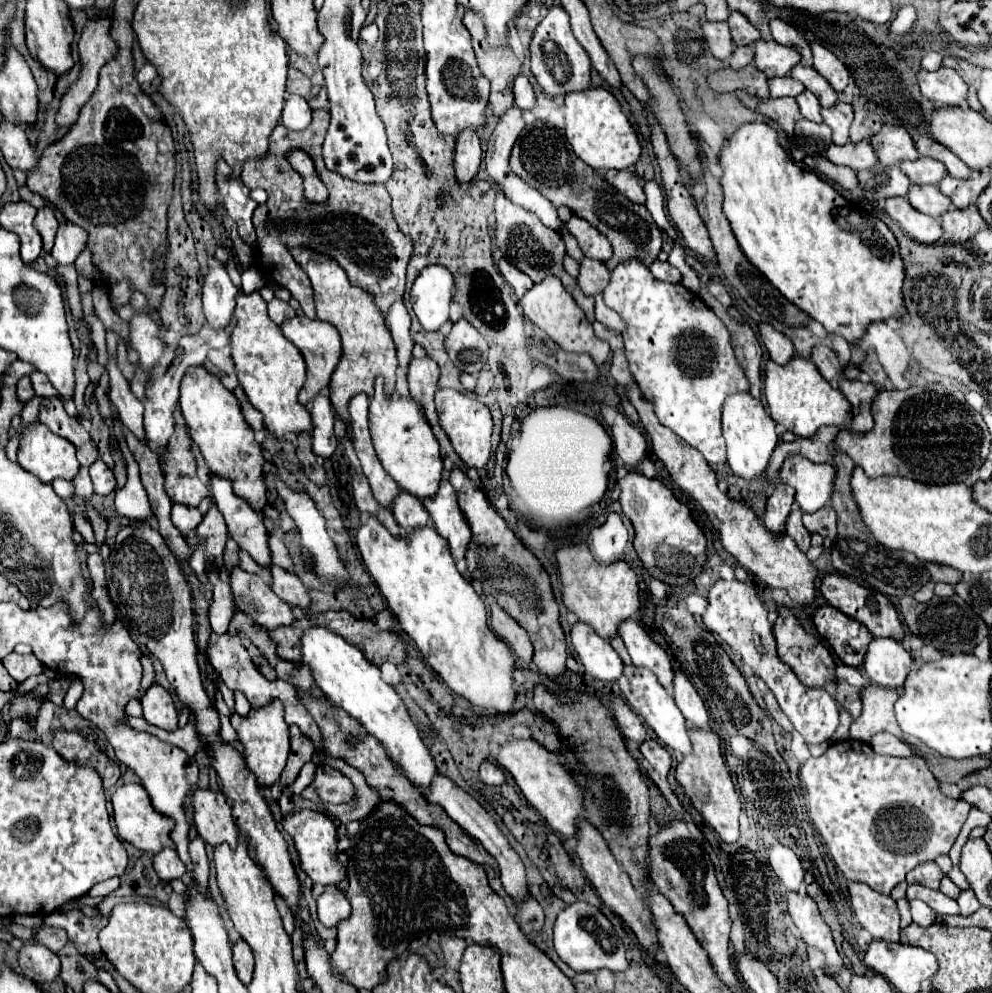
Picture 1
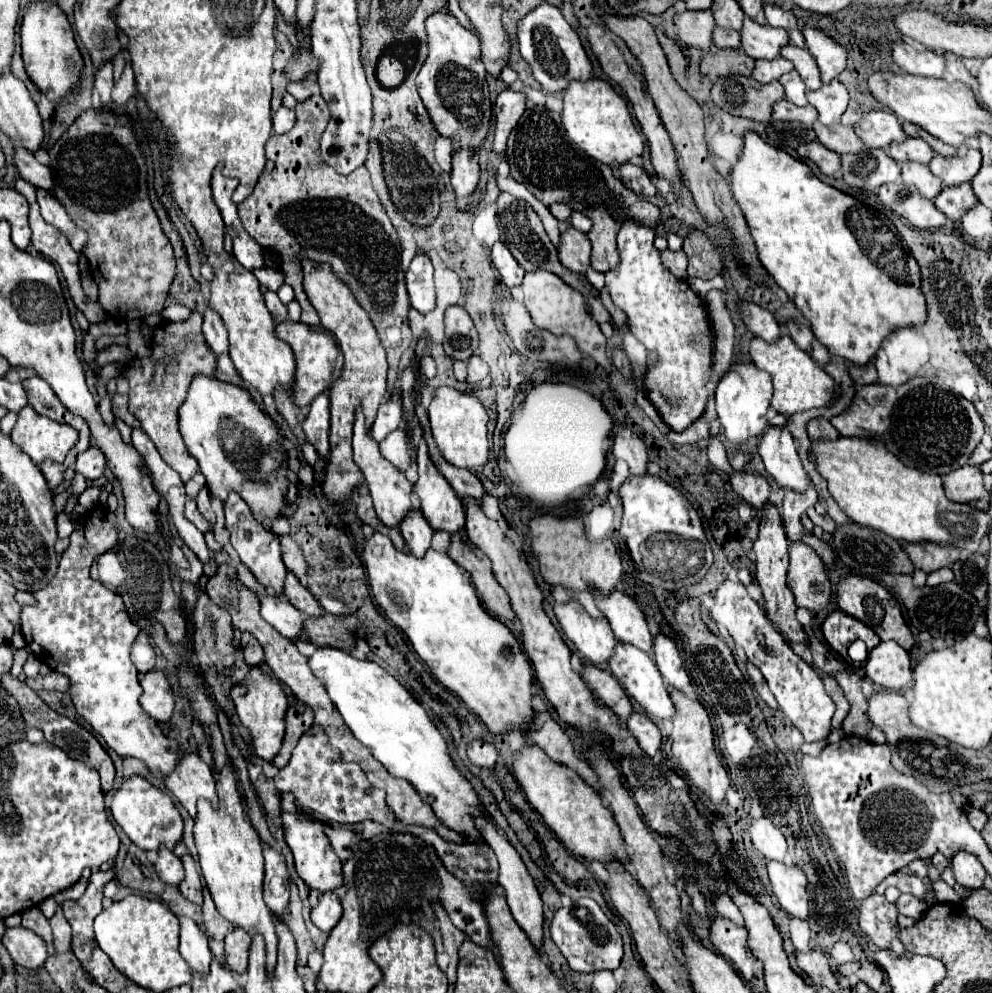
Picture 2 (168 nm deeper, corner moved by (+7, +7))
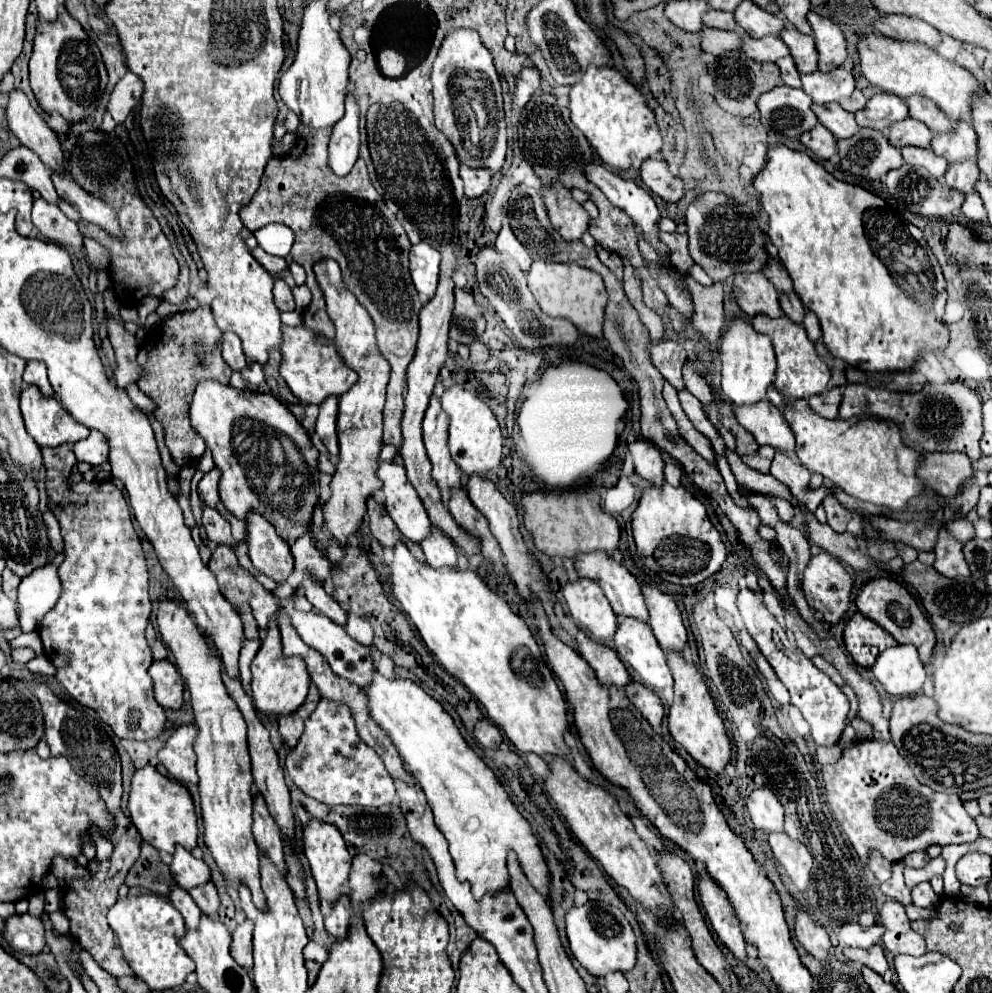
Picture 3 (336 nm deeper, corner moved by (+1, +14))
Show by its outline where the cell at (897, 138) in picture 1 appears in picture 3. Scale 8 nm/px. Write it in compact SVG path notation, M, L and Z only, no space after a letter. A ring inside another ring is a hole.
M878 93L866 103L864 111L856 111L854 115L860 127L888 131L892 123L904 121L908 117L908 107L904 99L892 93Z

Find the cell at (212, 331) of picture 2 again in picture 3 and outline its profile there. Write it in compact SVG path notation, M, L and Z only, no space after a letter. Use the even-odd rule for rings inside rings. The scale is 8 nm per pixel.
M222 333L222 341L220 341L220 349L222 349L222 357L224 361L234 369L234 371L242 371L248 367L246 357L242 353L242 343L240 337L236 337L236 333Z

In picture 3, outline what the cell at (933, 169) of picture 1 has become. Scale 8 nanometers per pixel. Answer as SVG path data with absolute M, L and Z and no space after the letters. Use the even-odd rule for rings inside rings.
M908 117L906 121L900 121L890 127L888 139L896 149L902 149L906 145L928 149L930 141L932 141L932 131L924 123Z

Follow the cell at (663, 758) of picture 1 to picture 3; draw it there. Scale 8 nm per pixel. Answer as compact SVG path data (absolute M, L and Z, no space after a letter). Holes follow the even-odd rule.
M630 683L626 689L626 697L632 701L632 705L642 713L642 717L652 725L652 727L660 727L662 725L662 717L664 717L664 707L662 701L658 699L656 693L652 693L650 689L646 689L640 683Z

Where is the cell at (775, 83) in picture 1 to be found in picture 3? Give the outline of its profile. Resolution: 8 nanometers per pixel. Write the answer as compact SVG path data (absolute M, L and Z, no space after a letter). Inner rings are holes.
M742 35L742 41L744 41L746 55L760 63L776 63L780 57L790 55L788 45L784 45L784 41L780 41L780 37L752 39L748 35Z

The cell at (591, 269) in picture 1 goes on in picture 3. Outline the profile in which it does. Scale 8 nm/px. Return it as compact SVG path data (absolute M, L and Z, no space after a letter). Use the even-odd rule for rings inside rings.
M554 185L550 189L542 189L542 199L552 227L566 241L580 241L590 227L590 215L572 199L570 191L562 185Z

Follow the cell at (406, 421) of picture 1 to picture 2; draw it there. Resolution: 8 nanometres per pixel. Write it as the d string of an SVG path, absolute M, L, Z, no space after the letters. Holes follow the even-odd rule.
M398 428L394 432L390 432L386 436L386 440L380 442L380 454L390 462L394 464L396 468L400 468L402 472L408 470L408 466L412 464L412 458L414 458L414 444L412 440L408 438L406 430L404 428Z

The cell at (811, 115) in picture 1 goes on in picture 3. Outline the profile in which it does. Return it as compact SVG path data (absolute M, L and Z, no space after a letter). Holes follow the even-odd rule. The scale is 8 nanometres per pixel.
M782 57L780 61L776 61L776 65L780 67L780 73L782 73L782 81L784 81L784 85L794 87L794 89L800 89L800 87L802 87L800 73L798 73L798 69L796 69L792 57Z

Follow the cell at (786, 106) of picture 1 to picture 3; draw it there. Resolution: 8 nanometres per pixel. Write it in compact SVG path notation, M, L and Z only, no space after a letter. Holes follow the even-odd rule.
M732 51L718 59L716 63L716 79L714 79L714 99L716 103L732 115L754 115L756 101L764 91L770 91L780 85L780 71L774 63L758 63L750 59L746 53Z

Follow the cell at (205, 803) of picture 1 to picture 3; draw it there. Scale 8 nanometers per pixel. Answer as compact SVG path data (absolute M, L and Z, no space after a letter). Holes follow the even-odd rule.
M180 725L174 735L166 741L166 745L158 751L160 763L168 769L168 773L178 783L192 783L198 785L196 775L196 753L194 753L194 741L198 737L196 725Z

